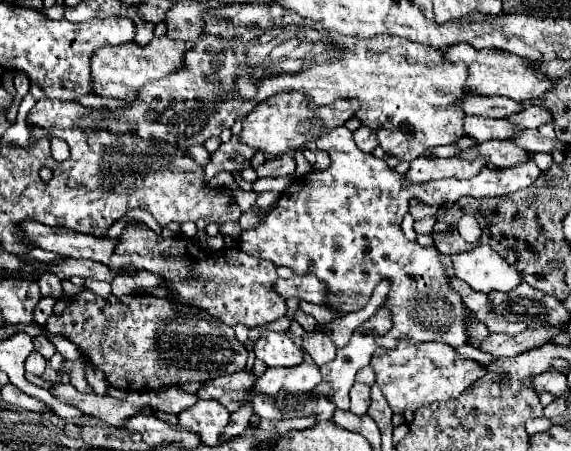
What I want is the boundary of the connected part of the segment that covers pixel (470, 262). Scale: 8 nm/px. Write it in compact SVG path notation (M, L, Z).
M476 245L472 251L456 253L452 257L454 275L466 281L474 291L512 291L524 279L518 269L508 265L496 251L488 245Z

